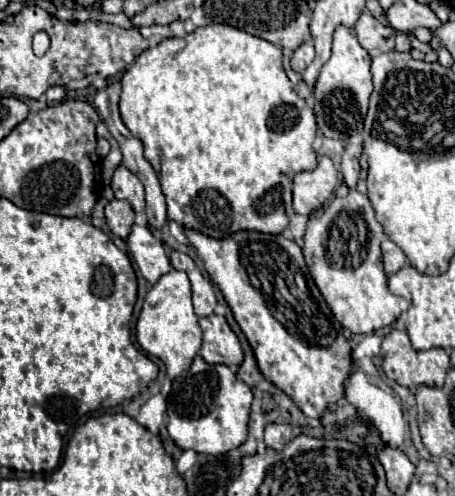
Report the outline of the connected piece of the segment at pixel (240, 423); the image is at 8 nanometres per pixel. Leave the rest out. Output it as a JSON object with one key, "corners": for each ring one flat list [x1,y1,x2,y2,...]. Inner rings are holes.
{"corners":[[196,357,192,367,174,379,168,397,168,433,182,449,206,455,222,455,240,447,248,437,252,391,226,365,208,365]]}

